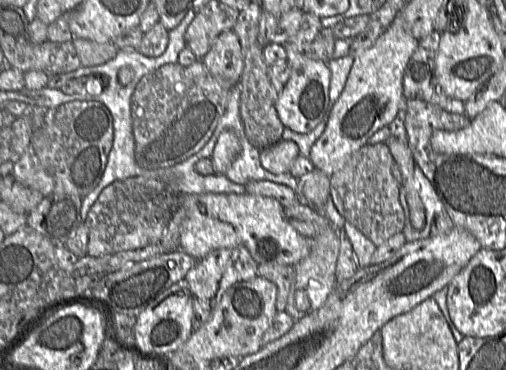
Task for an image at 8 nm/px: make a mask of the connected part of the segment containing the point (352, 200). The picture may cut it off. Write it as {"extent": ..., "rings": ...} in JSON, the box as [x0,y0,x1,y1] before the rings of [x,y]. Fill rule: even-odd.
{"extent":[330,144,405,247],"rings":[[[367,144],[354,152],[344,163],[330,176],[330,198],[337,211],[346,221],[354,225],[376,247],[382,245],[391,236],[403,232],[405,214],[399,200],[400,185],[392,174],[394,163],[390,149],[387,144]]]}

